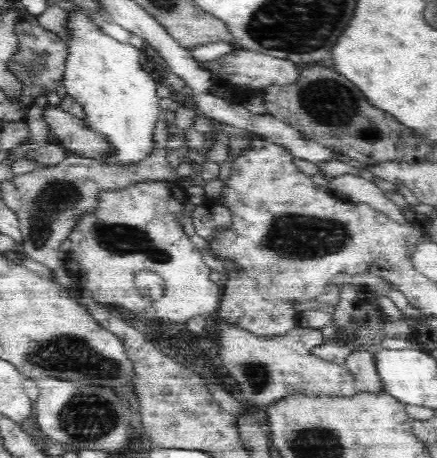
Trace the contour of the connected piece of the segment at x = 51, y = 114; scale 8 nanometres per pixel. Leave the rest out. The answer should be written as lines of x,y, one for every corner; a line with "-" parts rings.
47,105
43,118
51,129
53,141
69,153
97,160
119,155
115,142
106,133
92,129
84,120
59,106

